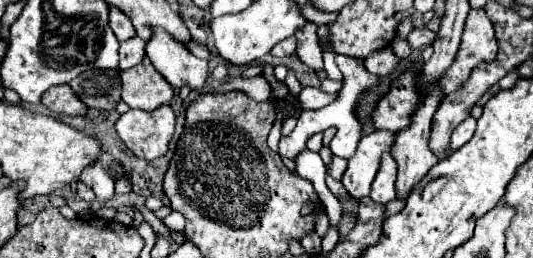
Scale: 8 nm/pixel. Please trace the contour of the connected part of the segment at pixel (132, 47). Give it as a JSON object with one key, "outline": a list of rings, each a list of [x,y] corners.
{"outline":[[[132,37],[120,43],[120,69],[130,69],[138,65],[146,55],[146,43],[140,37]]]}

